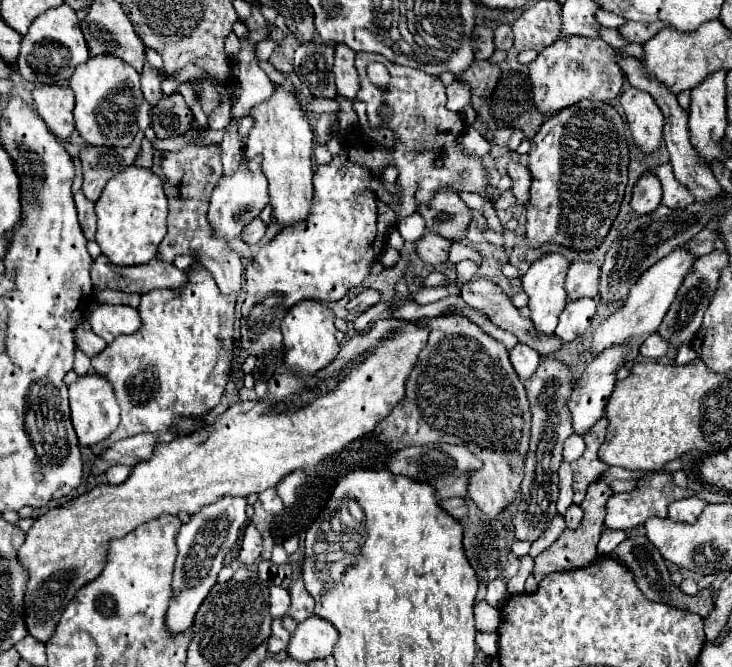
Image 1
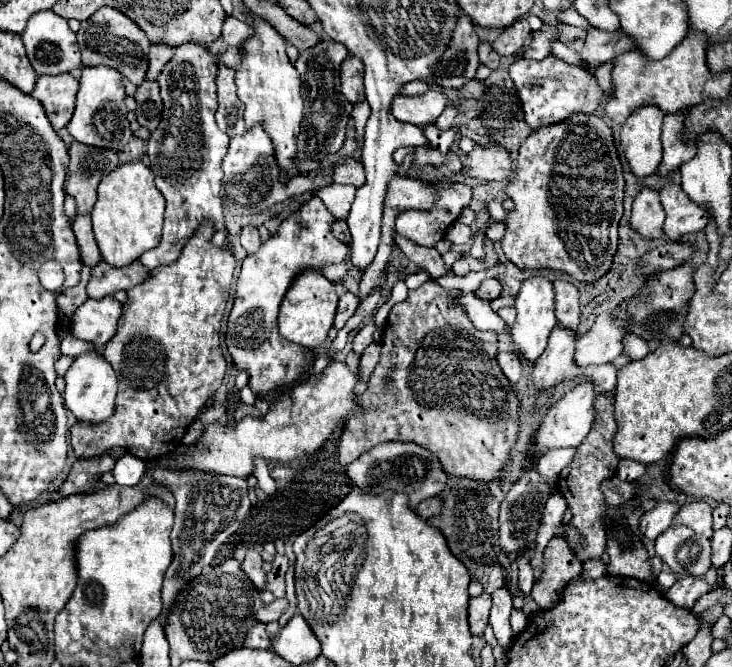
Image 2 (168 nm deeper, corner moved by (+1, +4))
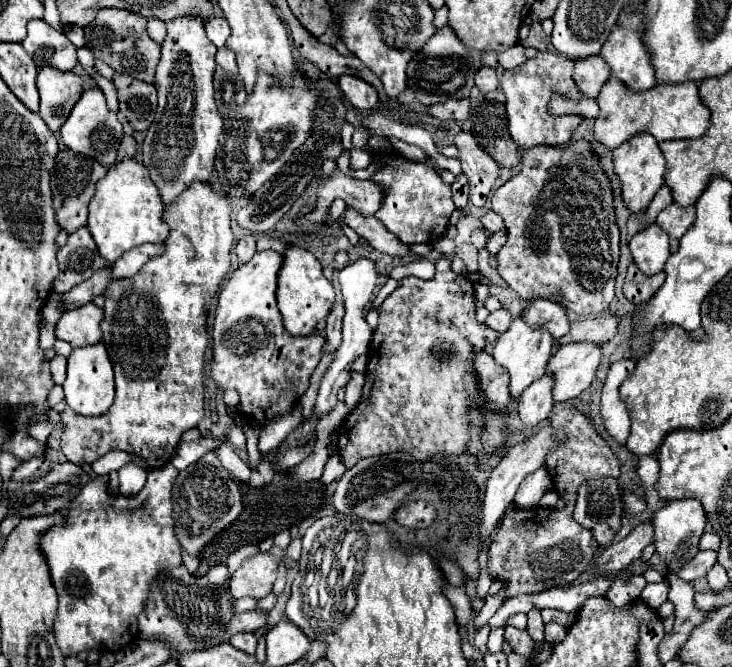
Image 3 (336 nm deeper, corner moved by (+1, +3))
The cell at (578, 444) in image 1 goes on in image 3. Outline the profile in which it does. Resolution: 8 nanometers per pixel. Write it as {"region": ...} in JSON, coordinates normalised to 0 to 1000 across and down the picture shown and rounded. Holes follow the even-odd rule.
{"region":[[[739,700],[714,718],[714,724],[709,727],[709,733],[704,739],[704,757],[714,760],[714,763],[734,760],[736,748],[747,739],[750,730],[753,730],[753,715],[750,715],[747,703]]]}

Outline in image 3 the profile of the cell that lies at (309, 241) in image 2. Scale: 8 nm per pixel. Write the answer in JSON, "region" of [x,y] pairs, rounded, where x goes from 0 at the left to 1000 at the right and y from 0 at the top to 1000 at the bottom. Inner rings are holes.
{"region":[[[376,376],[348,379],[348,385],[327,397],[299,436],[294,481],[291,481],[291,547],[288,568],[299,586],[321,583],[327,589],[329,619],[351,637],[365,637],[373,628],[392,622],[422,580],[425,559],[439,538],[444,502],[430,496],[417,505],[403,505],[389,496],[376,433],[378,409],[387,385]]]}

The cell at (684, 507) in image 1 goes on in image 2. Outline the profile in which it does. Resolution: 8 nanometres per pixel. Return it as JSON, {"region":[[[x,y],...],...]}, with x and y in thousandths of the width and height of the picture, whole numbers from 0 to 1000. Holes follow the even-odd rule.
{"region":[[[900,753],[892,765],[881,768],[878,777],[876,777],[876,798],[884,804],[884,807],[898,807],[906,795],[911,795],[922,774],[928,771],[930,759],[925,753]]]}

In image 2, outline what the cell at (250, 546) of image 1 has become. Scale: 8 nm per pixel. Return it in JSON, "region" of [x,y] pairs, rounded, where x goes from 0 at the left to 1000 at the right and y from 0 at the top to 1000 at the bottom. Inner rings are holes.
{"region":[[[340,822],[340,825],[337,825],[337,834],[335,834],[335,840],[332,840],[329,852],[332,852],[332,855],[335,855],[335,861],[346,870],[346,876],[351,876],[351,882],[354,882],[354,885],[359,885],[359,879],[362,879],[359,837],[357,837],[357,831],[354,831],[351,825],[346,825],[346,822]]]}

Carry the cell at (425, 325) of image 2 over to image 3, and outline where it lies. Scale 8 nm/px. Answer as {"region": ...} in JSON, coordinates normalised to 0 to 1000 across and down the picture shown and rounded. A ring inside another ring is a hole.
{"region":[[[602,385],[594,391],[594,415],[575,421],[553,415],[545,430],[518,457],[518,487],[504,517],[501,574],[493,601],[463,640],[463,682],[471,700],[482,700],[490,688],[529,679],[559,679],[567,688],[586,688],[589,682],[630,682],[641,661],[638,619],[652,613],[657,592],[646,562],[646,535],[663,523],[665,514],[682,508],[682,499],[654,484],[649,475],[649,433],[635,412],[616,406],[616,391]]]}

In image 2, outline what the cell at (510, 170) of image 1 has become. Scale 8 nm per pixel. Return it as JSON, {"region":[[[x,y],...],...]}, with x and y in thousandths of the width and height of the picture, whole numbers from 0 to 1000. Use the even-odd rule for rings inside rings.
{"region":[[[649,219],[646,228],[638,234],[638,246],[633,255],[641,264],[657,267],[657,270],[695,270],[698,267],[698,237],[690,222],[660,222]]]}

